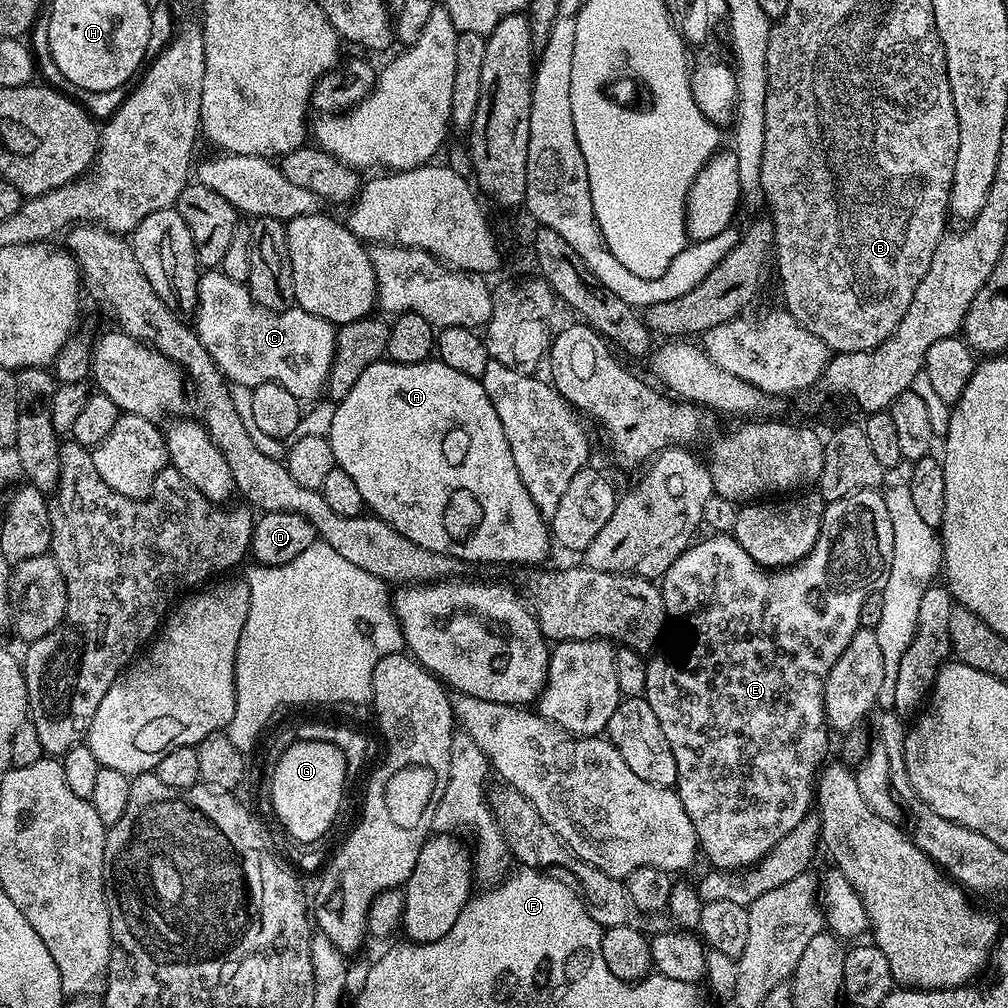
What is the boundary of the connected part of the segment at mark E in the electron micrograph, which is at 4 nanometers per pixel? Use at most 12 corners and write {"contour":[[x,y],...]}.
{"contour":[[867,488],[804,560],[697,539],[646,699],[716,870],[814,804],[824,683],[883,585]]}

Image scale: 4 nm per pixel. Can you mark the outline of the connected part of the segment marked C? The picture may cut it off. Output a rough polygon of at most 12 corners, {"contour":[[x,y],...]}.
{"contour":[[208,270],[197,338],[224,379],[327,389],[337,325]]}

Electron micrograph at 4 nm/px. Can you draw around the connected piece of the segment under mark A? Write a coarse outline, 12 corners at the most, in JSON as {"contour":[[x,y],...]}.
{"contour":[[362,370],[327,438],[367,511],[469,565],[549,525],[477,377]]}

